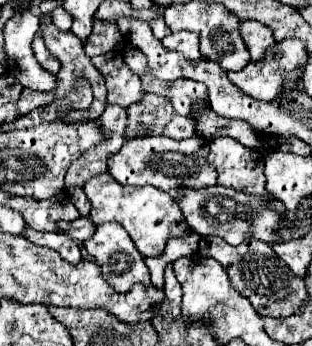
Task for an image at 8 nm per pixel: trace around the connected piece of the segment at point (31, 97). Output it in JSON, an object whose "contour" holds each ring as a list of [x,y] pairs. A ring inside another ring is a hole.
{"contour":[[[22,89],[22,95],[18,99],[18,113],[20,115],[26,115],[30,113],[32,109],[44,105],[44,103],[50,103],[50,99],[44,99],[42,91],[34,91],[34,89]]]}

